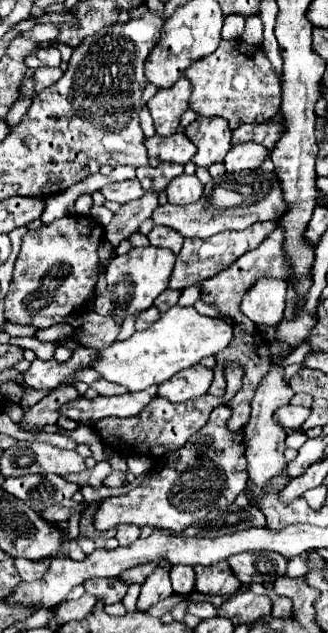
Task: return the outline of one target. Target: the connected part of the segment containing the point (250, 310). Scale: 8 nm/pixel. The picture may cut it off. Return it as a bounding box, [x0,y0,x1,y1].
[241,277,285,325]

